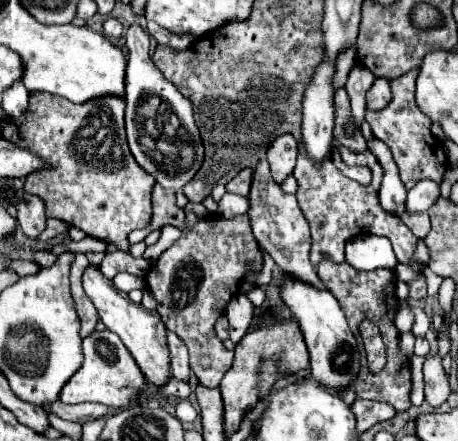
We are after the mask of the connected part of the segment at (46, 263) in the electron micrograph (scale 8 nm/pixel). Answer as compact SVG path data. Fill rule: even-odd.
M39 250L39 252L35 252L33 262L37 262L41 268L49 268L55 262L55 254L49 252L49 250Z

